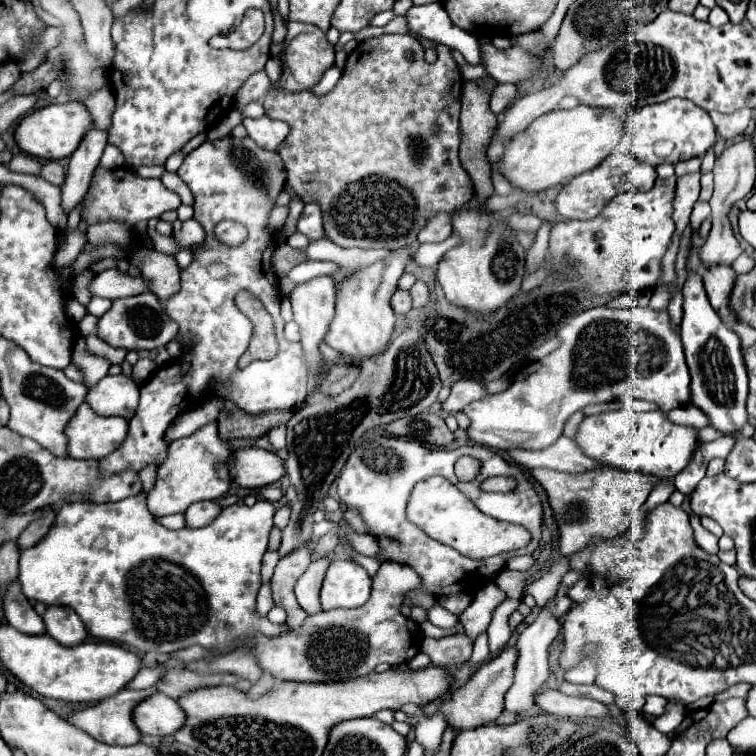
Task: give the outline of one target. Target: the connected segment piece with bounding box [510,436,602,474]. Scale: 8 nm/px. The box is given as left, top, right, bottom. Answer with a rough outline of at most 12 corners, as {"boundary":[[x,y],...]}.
{"boundary":[[560,436],[544,450],[510,450],[524,468],[582,474],[600,468],[578,444]]}

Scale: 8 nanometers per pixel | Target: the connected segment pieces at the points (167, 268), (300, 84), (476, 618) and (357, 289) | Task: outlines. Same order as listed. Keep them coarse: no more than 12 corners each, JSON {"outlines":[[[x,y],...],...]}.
{"outlines":[[[140,248],[132,262],[162,302],[180,288],[174,256]],[[288,22],[276,86],[310,90],[334,64],[326,32]],[[492,581],[482,585],[460,624],[470,640],[486,632],[492,610],[506,596]],[[410,250],[338,284],[324,342],[364,360],[394,330],[390,298]]]}

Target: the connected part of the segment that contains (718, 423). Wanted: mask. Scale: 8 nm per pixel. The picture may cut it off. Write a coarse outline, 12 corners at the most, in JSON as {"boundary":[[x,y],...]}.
{"boundary":[[686,264],[682,342],[692,404],[746,422],[742,346]]}

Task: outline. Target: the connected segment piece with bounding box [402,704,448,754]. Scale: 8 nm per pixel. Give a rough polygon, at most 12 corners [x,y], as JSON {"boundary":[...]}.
{"boundary":[[404,704],[406,714],[418,716],[416,740],[424,754],[434,754],[446,730],[446,716],[426,716],[422,706]]}

